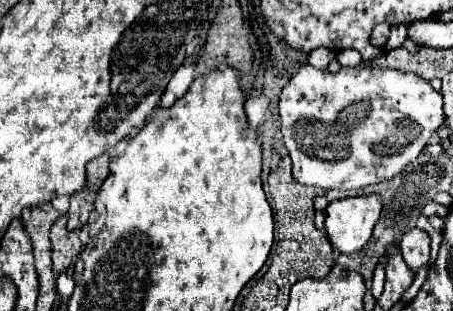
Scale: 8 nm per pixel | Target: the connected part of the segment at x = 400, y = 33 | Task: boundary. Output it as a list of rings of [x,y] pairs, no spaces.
[[[405,24],[405,26],[391,26],[391,36],[389,36],[387,44],[385,44],[385,50],[399,48],[399,46],[405,42],[405,30],[407,30],[407,28],[409,28],[407,24]]]

